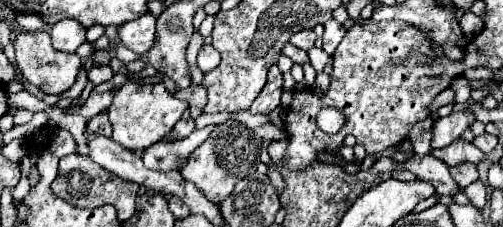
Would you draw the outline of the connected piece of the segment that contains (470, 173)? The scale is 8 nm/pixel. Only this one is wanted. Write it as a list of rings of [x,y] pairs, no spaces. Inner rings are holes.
[[[463,162],[461,166],[451,168],[451,176],[457,180],[457,184],[459,184],[461,188],[469,186],[471,182],[475,182],[475,180],[479,178],[479,174],[477,174],[477,166],[475,166],[475,164],[469,164],[469,162]]]

